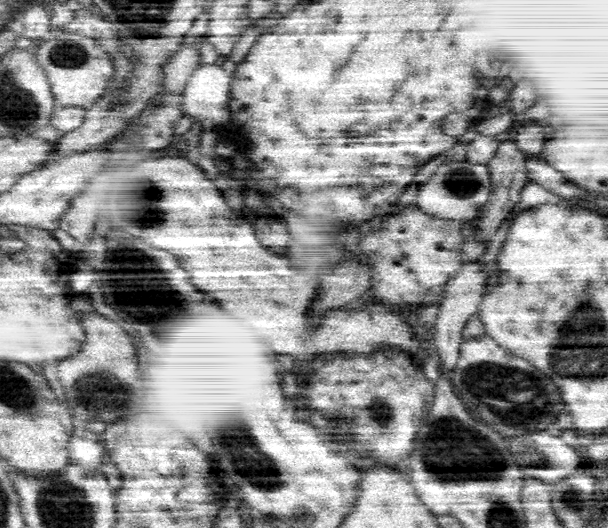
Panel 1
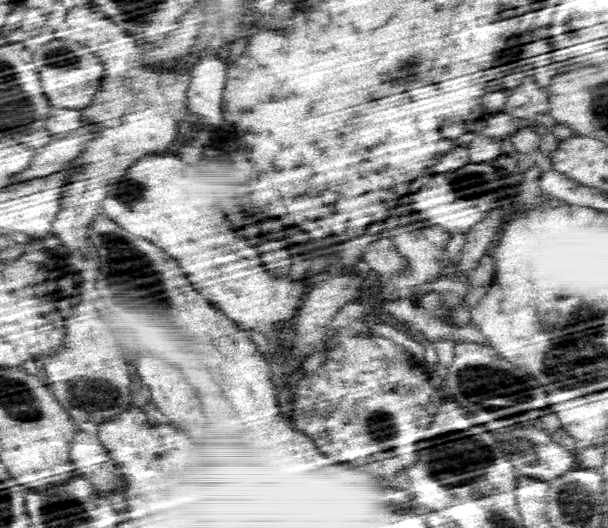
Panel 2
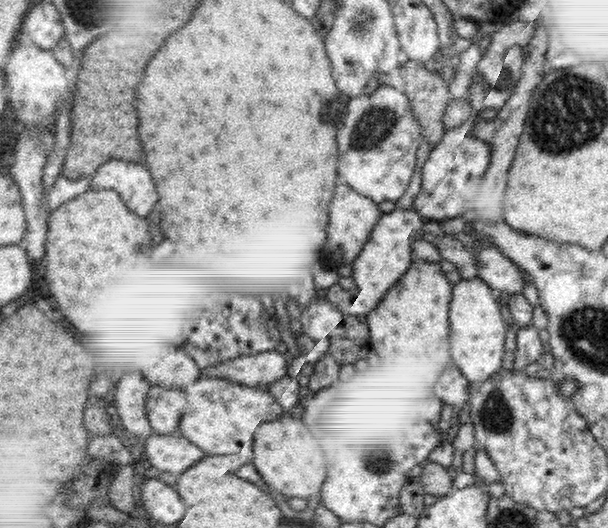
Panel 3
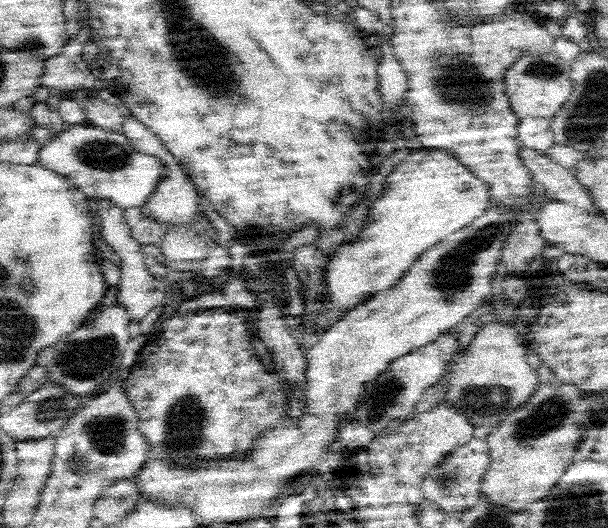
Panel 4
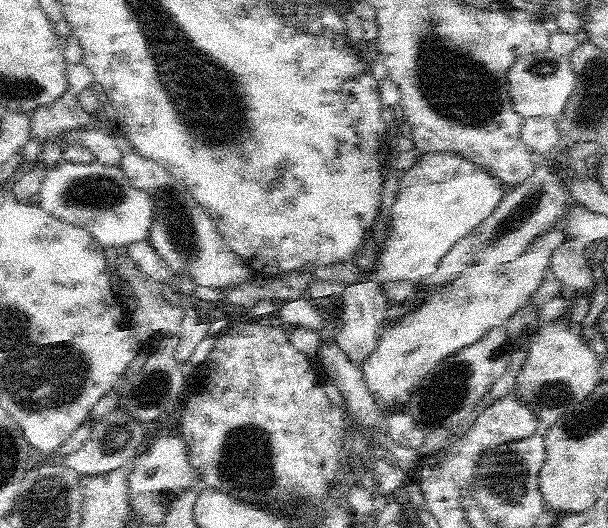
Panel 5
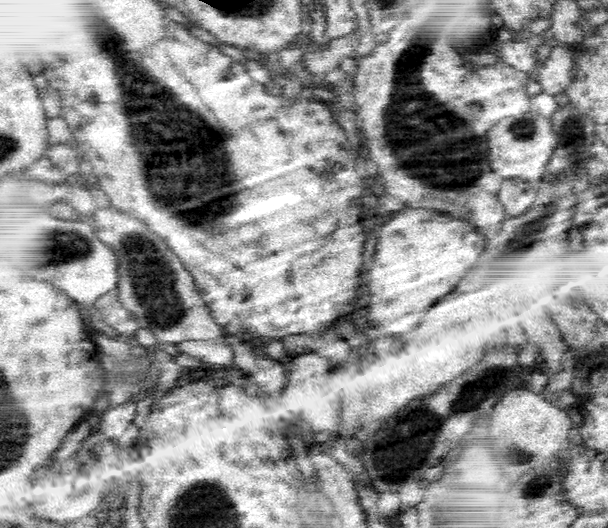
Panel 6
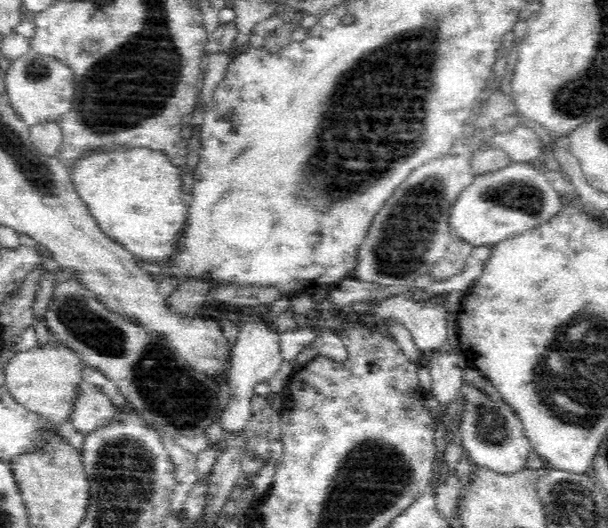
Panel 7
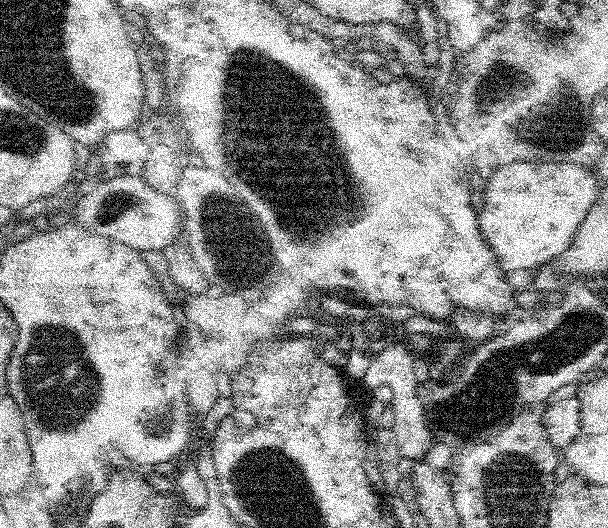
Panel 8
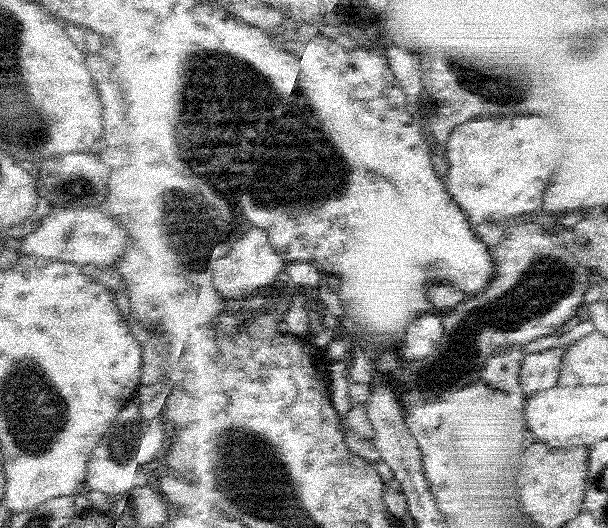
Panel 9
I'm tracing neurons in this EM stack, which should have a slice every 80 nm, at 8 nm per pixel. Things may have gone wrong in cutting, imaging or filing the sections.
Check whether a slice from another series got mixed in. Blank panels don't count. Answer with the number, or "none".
3

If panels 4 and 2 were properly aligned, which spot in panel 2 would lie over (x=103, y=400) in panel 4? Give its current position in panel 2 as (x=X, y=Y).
(x=463, y=431)

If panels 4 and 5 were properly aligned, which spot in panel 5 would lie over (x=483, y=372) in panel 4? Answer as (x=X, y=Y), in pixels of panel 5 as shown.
(x=536, y=366)

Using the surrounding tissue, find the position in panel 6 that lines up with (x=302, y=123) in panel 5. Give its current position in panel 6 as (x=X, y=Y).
(x=276, y=178)

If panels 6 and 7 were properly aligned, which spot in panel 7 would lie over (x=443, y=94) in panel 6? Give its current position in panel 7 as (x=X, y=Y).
(x=123, y=33)

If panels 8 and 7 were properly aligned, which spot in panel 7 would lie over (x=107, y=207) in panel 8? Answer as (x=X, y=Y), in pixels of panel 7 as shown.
(x=536, y=203)

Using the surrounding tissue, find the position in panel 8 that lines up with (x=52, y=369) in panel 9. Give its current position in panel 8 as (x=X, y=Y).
(x=84, y=347)

